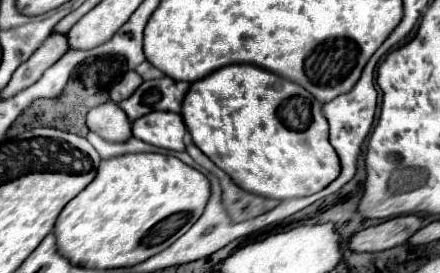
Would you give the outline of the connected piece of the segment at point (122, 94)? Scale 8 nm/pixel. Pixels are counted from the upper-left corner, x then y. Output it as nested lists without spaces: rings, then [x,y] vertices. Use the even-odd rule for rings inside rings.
[[[128,71],[112,89],[110,89],[110,99],[114,103],[120,103],[122,99],[128,99],[142,83],[142,77],[136,71]]]

